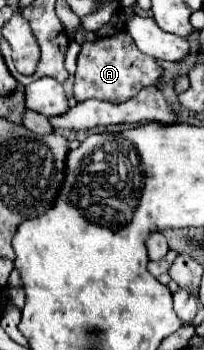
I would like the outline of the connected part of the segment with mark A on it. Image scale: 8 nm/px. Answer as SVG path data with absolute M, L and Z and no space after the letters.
M119 32L109 38L99 38L95 42L85 42L77 58L75 72L75 98L77 102L95 98L95 100L113 100L121 102L133 98L141 88L151 86L159 80L163 68L149 56L145 56L127 32Z

